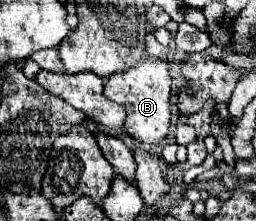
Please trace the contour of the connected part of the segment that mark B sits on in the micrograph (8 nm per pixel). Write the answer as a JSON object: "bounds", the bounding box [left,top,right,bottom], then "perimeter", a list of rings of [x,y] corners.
{"bounds":[105,56,171,146],"perimeter":[[[149,56],[141,58],[135,68],[125,72],[113,74],[105,82],[105,96],[113,102],[119,102],[127,110],[123,132],[139,142],[147,142],[151,146],[159,144],[163,138],[169,136],[171,124],[171,76],[169,76],[169,62],[153,60]]]}

